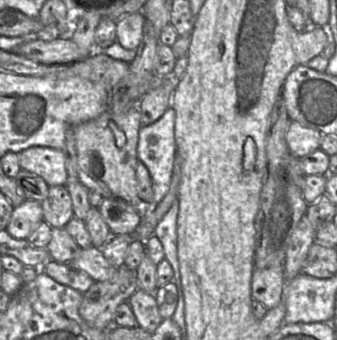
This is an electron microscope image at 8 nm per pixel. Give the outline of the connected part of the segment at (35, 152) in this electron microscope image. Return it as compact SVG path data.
M31 146L18 153L23 170L42 177L49 186L66 185L68 173L62 149Z

